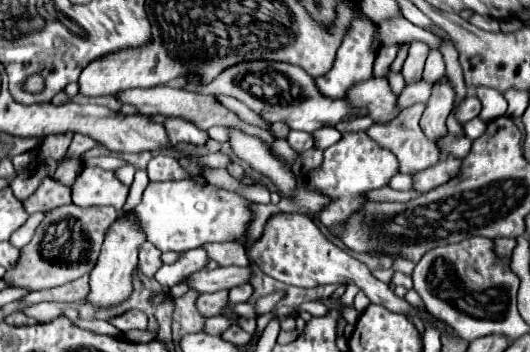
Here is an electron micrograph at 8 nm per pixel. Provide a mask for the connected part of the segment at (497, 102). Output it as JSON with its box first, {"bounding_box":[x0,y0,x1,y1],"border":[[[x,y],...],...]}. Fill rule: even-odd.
{"bounding_box":[474,85,508,123],"border":[[[480,85],[480,87],[476,87],[474,93],[476,93],[476,97],[482,101],[482,113],[480,113],[480,119],[482,119],[482,121],[490,123],[490,121],[494,121],[496,117],[506,115],[508,103],[506,103],[506,99],[502,97],[500,91],[496,91],[496,89],[492,89],[492,87]]]}

